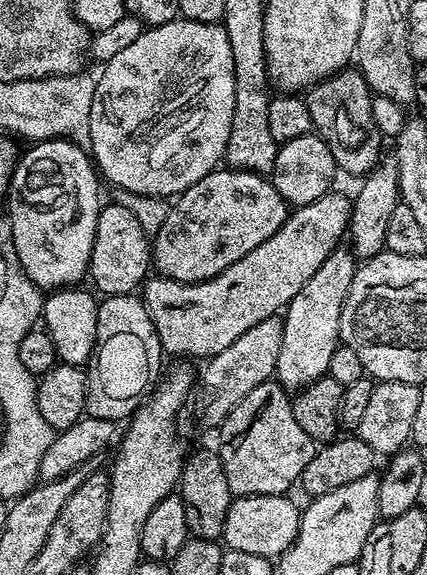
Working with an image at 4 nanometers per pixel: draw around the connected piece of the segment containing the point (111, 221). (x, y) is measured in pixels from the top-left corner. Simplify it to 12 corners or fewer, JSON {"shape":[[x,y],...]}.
{"shape":[[118,201],[100,206],[89,272],[103,297],[138,292],[153,243]]}

